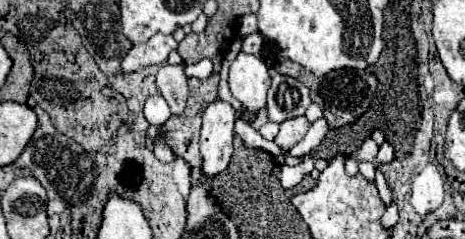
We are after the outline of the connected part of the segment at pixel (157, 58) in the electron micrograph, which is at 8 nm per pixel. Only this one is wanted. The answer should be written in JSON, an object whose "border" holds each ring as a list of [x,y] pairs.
{"border":[[[155,33],[149,41],[133,45],[133,49],[121,61],[121,67],[123,67],[123,71],[137,71],[139,67],[161,65],[167,61],[167,57],[173,49],[177,49],[177,41],[173,39],[173,35]]]}

